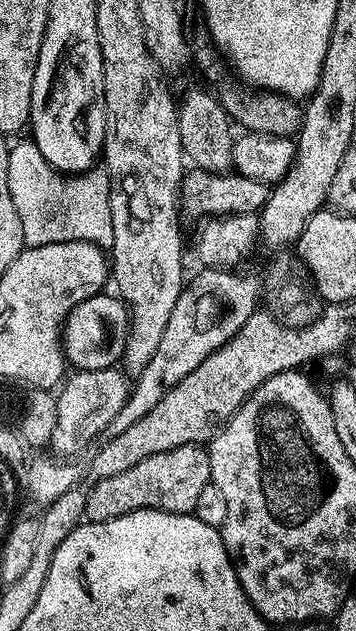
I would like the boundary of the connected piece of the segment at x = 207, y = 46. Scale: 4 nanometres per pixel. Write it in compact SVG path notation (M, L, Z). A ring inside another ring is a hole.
M200 33L196 39L194 36L193 63L207 74L209 82L215 83L214 90L217 92L220 105L225 109L227 118L238 126L240 123L244 132L256 131L262 135L272 135L282 139L298 136L303 124L303 107L296 100L290 99L288 95L279 95L275 91L252 89L250 86L241 85L240 80L229 73L228 64L221 58L219 48L211 42L210 35Z

